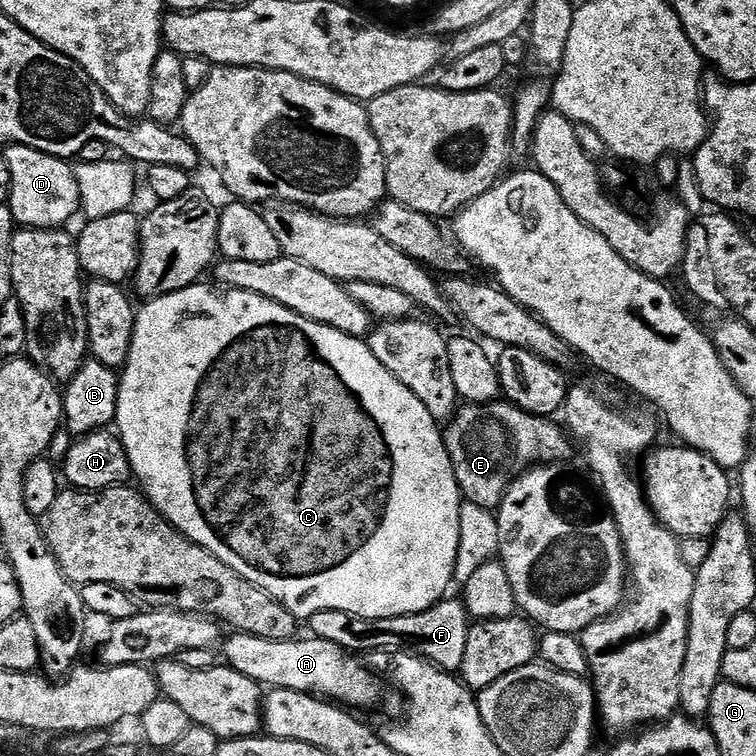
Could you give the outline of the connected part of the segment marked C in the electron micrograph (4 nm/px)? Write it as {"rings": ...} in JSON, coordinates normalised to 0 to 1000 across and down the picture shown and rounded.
{"rings":[[[261,373],[253,376],[250,381],[242,381],[218,392],[197,396],[192,401],[196,403],[190,409],[185,407],[179,414],[180,430],[177,431],[177,447],[172,458],[172,468],[169,470],[169,478],[164,480],[163,488],[157,493],[156,542],[151,557],[152,570],[156,573],[160,586],[164,587],[165,598],[171,603],[173,628],[177,635],[181,635],[179,639],[184,642],[197,664],[206,672],[206,676],[222,692],[229,693],[241,708],[255,714],[262,722],[278,728],[278,733],[283,733],[294,743],[299,743],[299,749],[304,749],[304,754],[320,759],[320,765],[336,770],[336,775],[341,775],[348,783],[356,783],[369,799],[378,802],[378,807],[384,807],[393,817],[402,817],[402,815],[403,817],[411,817],[426,807],[447,807],[464,815],[504,820],[505,817],[553,812],[589,792],[591,783],[587,782],[591,780],[593,771],[601,767],[603,755],[606,685],[608,683],[611,657],[608,655],[608,644],[603,636],[603,628],[598,620],[598,612],[595,611],[595,601],[587,589],[583,562],[571,552],[565,537],[544,516],[537,511],[532,511],[532,505],[526,500],[521,500],[521,495],[516,495],[516,489],[511,489],[511,484],[505,484],[505,479],[500,479],[500,474],[495,474],[495,468],[487,462],[485,454],[480,448],[459,444],[456,439],[448,439],[437,431],[415,426],[410,421],[399,421],[389,410],[384,410],[361,397],[347,394],[335,386],[315,386],[311,384],[291,386],[274,381],[270,373]]]}

